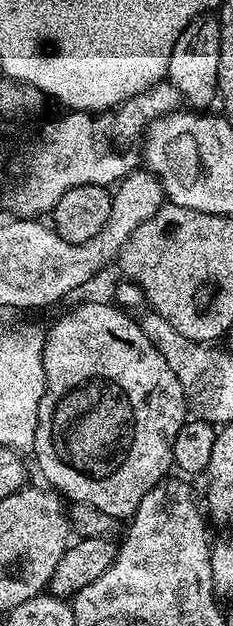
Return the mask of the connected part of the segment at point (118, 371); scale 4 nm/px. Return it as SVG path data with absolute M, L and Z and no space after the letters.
M113 303L110 304L80 304L73 312L65 314L61 320L52 324L44 344L42 340L42 355L44 357L44 393L38 402L38 430L34 438L34 446L31 451L36 455L36 464L40 467L42 475L48 479L47 487L55 490L61 497L74 500L77 505L89 504L106 514L110 514L116 521L127 521L138 510L138 502L150 491L153 486L160 483L173 471L172 442L178 430L186 422L186 397L184 388L178 382L174 370L170 370L170 362L158 354L154 342L146 338L146 334L140 329L139 323L131 320L127 311L121 310Z

